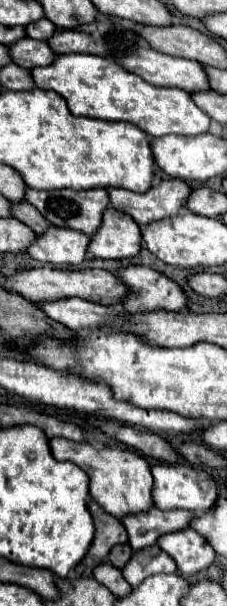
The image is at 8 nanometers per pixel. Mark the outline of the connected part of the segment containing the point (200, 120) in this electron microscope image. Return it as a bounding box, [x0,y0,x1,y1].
[32,54,210,136]

